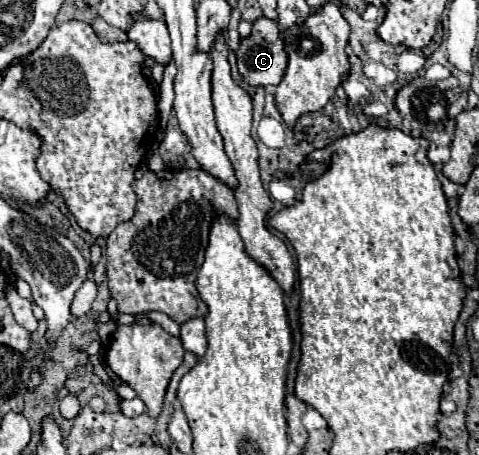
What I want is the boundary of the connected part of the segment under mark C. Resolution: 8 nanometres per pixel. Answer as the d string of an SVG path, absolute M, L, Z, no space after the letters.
M266 16L254 20L252 34L248 38L240 40L240 48L236 52L236 58L238 58L238 72L242 74L246 84L250 84L250 86L268 86L268 84L276 86L282 80L284 70L288 66L288 54L284 50L284 40L282 40L278 22L270 20Z

